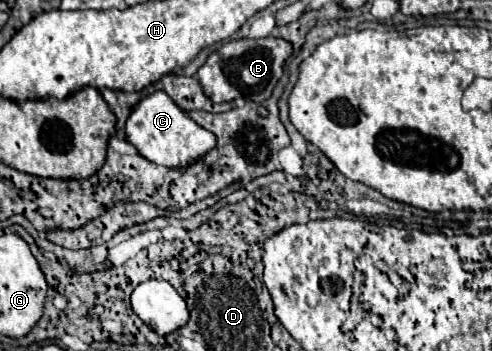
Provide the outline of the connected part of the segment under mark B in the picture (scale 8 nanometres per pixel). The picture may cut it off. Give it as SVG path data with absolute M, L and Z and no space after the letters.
M275 36L259 38L259 40L233 40L223 44L217 52L213 52L207 62L199 68L197 78L203 86L203 92L213 102L231 102L235 98L253 100L257 104L265 102L279 78L283 76L283 64L293 54L291 42Z

